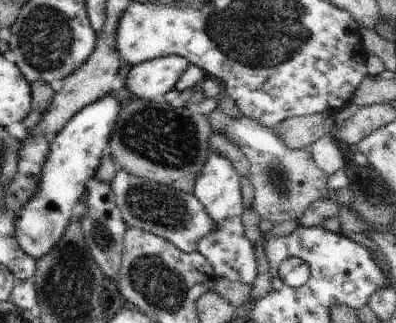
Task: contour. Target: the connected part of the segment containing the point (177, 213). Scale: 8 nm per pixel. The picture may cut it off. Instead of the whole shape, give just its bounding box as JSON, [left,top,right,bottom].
[110,169,218,253]

